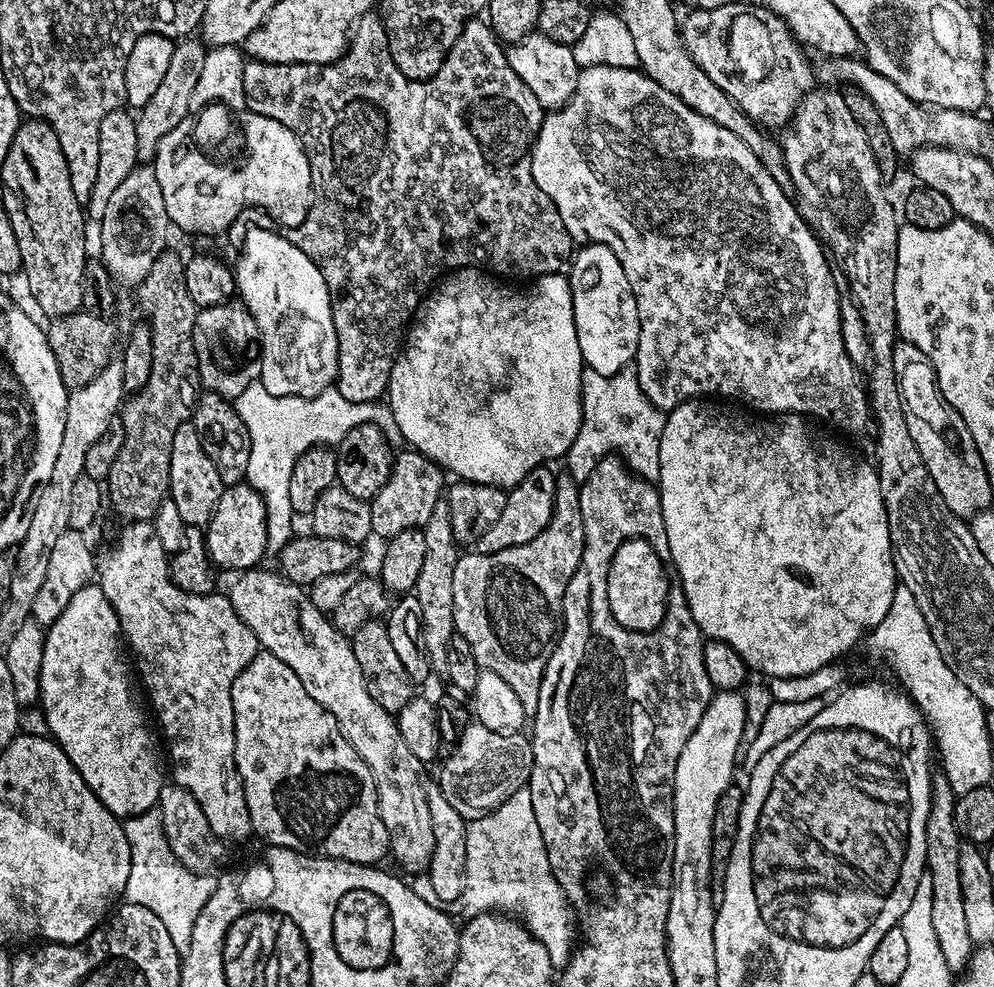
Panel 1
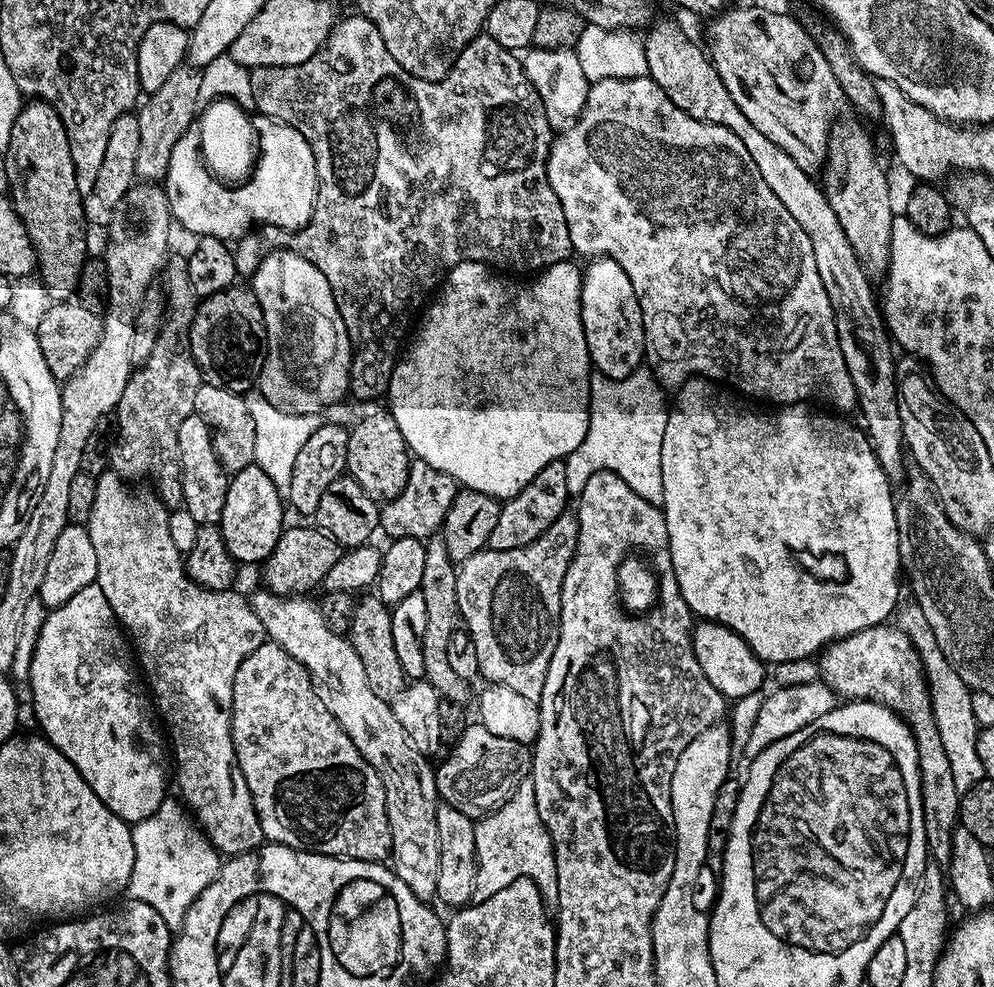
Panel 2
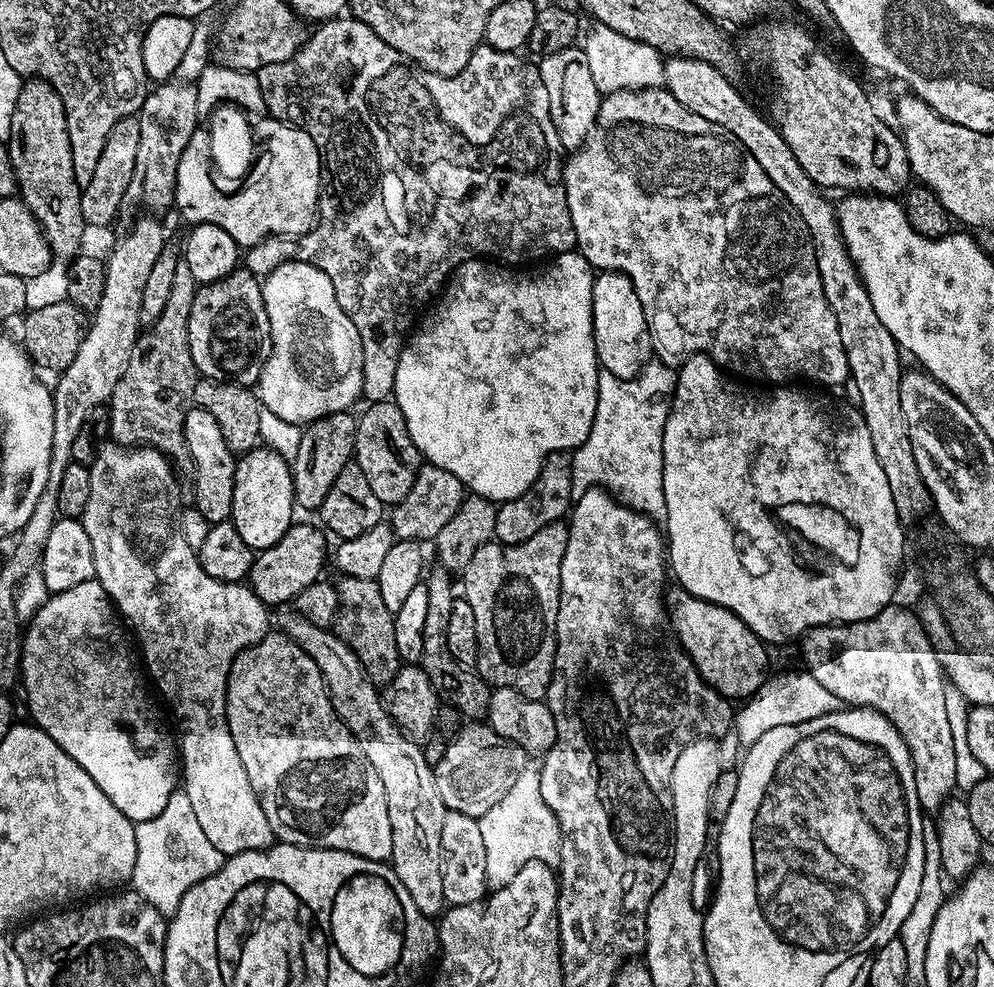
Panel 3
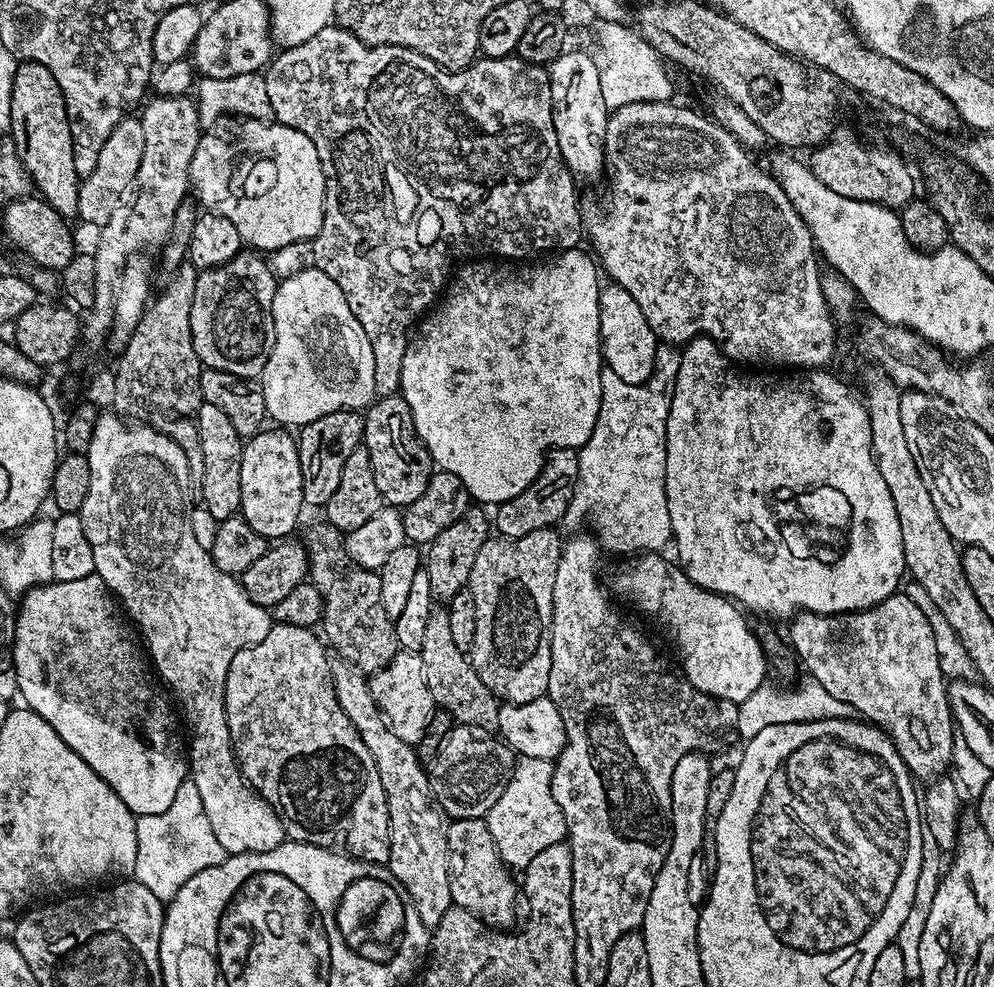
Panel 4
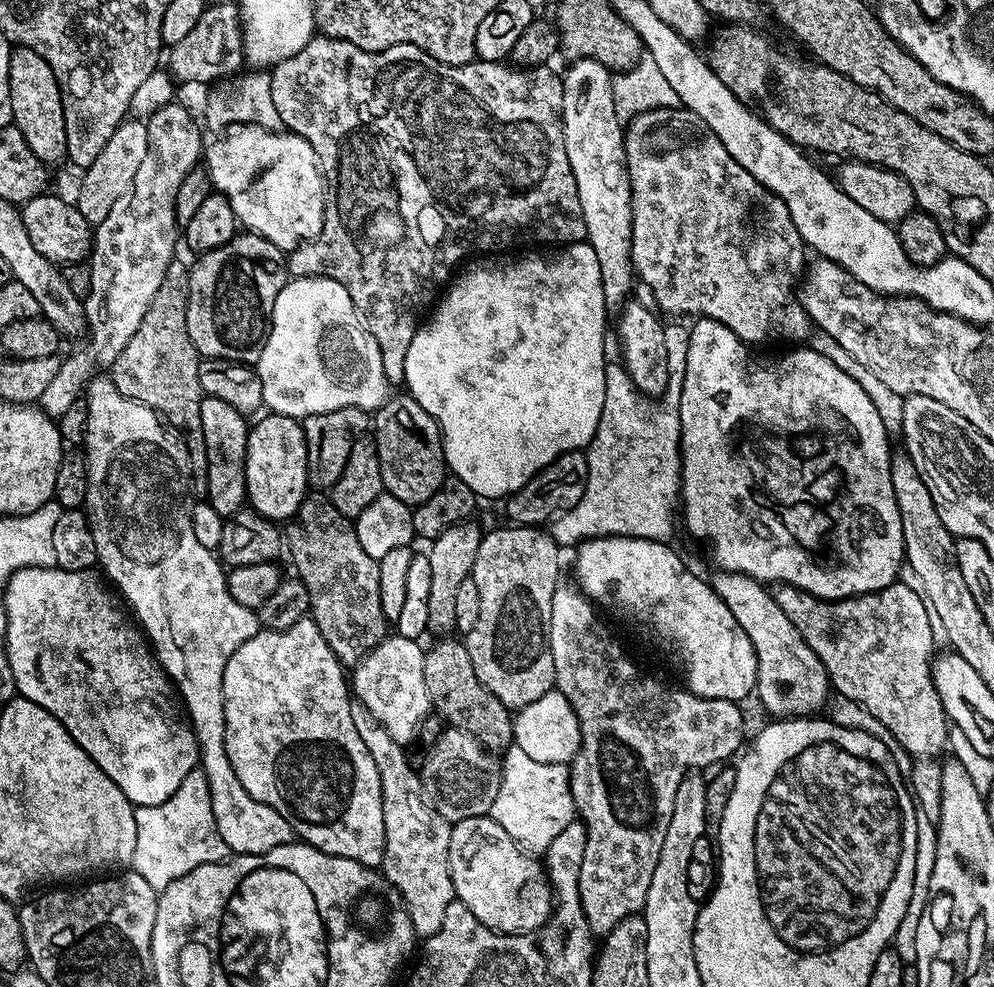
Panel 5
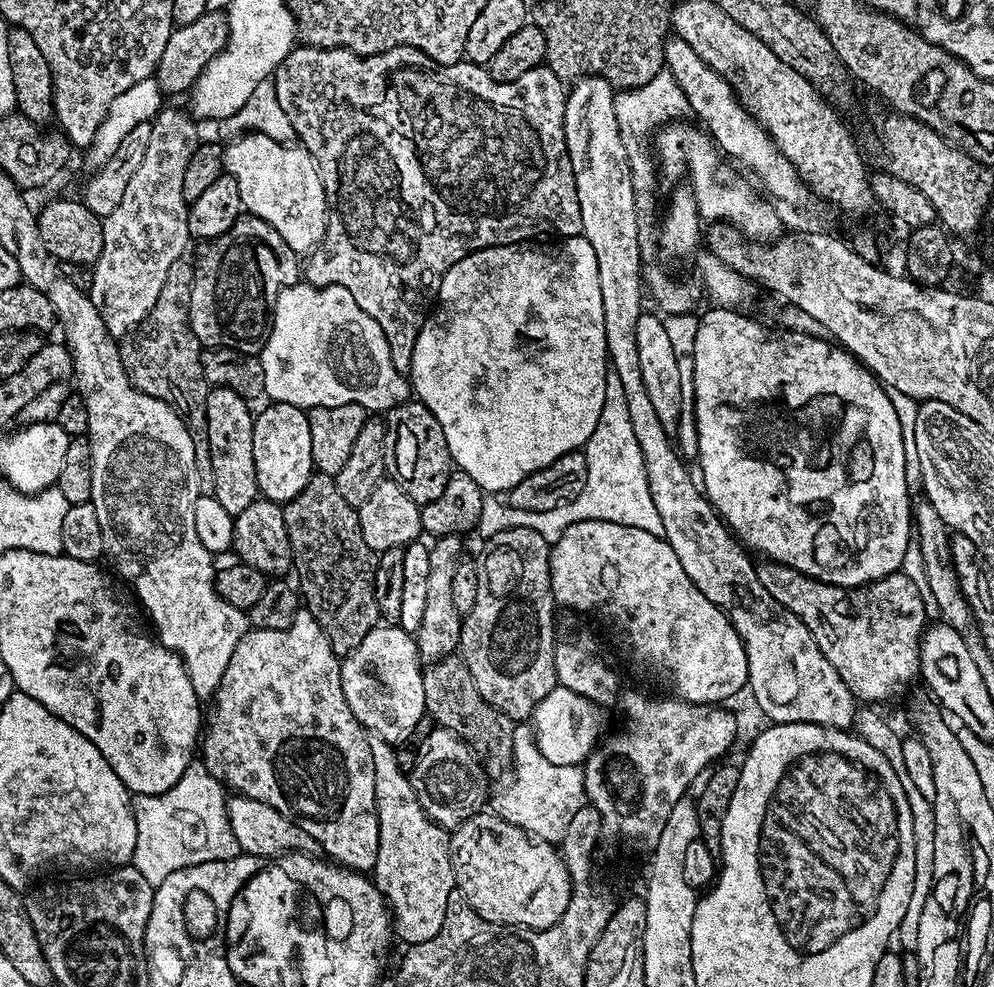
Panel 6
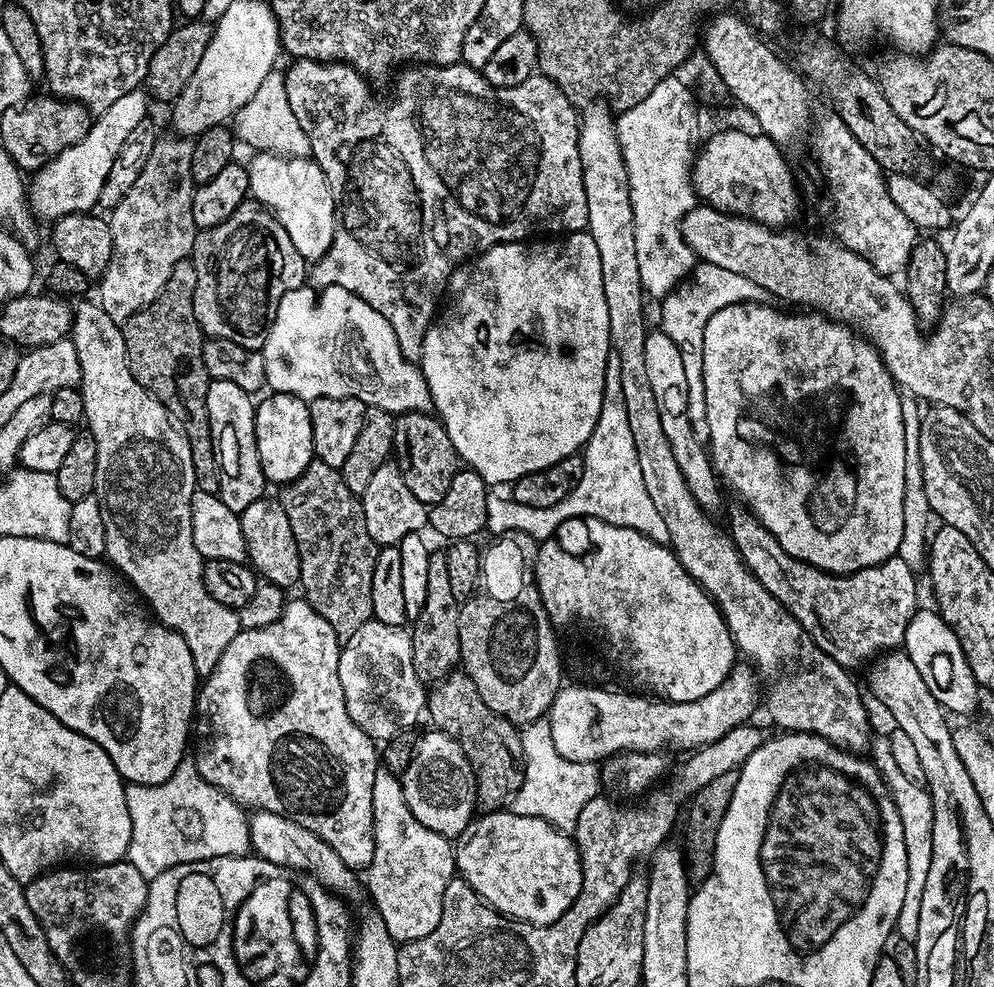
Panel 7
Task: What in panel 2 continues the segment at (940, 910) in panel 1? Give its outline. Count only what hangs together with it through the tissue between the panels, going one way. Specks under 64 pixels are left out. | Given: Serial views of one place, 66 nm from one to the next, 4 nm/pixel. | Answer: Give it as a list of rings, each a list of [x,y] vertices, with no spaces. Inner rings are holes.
[[[885,622],[834,640],[819,653],[823,683],[837,697],[854,700],[873,700],[886,704],[915,734],[918,750],[920,789],[922,790],[923,828],[931,859],[946,866],[951,860],[953,830],[959,825],[960,793],[954,783],[950,760],[938,734],[937,720],[933,716],[931,689],[927,685],[923,664],[912,640],[902,629]]]

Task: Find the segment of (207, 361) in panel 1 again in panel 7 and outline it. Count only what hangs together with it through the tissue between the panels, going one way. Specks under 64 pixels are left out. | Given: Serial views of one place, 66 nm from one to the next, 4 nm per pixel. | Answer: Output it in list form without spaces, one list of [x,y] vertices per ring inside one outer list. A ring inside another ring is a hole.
[[[245,198],[238,210],[234,210],[234,214],[226,218],[226,222],[197,231],[190,259],[196,271],[192,305],[200,329],[205,337],[229,340],[243,348],[263,349],[268,332],[276,320],[278,302],[286,293],[305,287],[306,284],[306,262],[302,254],[294,250],[290,234],[286,234],[282,222],[278,222],[276,216],[273,216],[263,204],[251,198]]]

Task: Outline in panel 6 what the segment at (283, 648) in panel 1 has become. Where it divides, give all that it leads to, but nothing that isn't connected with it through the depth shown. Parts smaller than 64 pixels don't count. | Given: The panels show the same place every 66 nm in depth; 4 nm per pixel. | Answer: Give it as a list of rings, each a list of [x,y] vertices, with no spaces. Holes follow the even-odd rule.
[[[368,736],[374,762],[374,794],[378,814],[378,862],[374,881],[387,900],[394,932],[411,946],[430,942],[446,918],[450,894],[456,888],[450,836],[422,810],[407,771],[400,769],[397,749],[380,736]]]

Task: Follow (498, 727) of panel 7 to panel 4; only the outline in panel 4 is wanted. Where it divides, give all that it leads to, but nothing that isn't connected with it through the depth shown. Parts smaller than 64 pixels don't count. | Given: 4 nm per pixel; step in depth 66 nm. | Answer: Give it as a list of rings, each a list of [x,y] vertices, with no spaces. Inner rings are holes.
[[[433,607],[430,618],[426,618],[418,655],[422,658],[422,670],[426,674],[426,686],[430,686],[432,703],[439,711],[450,713],[456,724],[468,724],[490,733],[497,731],[501,701],[485,686],[482,678],[478,678],[471,659],[454,646],[447,607]]]

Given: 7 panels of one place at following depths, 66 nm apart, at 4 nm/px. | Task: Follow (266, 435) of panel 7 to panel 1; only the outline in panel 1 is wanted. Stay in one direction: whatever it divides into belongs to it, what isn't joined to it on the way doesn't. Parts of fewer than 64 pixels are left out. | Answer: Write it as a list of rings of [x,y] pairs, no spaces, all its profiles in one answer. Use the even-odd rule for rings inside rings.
[[[241,482],[225,487],[206,526],[206,543],[213,565],[217,569],[240,568],[236,570],[251,570],[257,567],[268,548],[267,517],[268,512],[262,498],[252,489],[251,484]]]

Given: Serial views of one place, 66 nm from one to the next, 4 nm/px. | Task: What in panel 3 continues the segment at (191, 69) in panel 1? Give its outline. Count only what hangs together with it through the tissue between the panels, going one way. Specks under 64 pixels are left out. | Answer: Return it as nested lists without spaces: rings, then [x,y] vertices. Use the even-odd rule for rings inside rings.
[[[160,82],[149,91],[138,113],[140,141],[138,158],[134,166],[128,196],[144,210],[160,214],[163,208],[171,209],[176,198],[176,174],[178,162],[196,132],[197,95],[195,83]]]

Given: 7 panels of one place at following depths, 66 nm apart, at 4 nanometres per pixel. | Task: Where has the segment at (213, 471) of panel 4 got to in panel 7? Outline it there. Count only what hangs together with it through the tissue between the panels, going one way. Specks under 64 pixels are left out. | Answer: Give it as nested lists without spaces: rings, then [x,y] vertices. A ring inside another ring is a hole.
[[[209,379],[206,410],[210,418],[212,445],[216,448],[216,464],[220,468],[218,495],[231,512],[239,514],[246,510],[246,506],[258,502],[266,489],[264,467],[258,458],[256,404],[249,392],[242,390],[242,386],[234,386],[234,382],[225,380]]]

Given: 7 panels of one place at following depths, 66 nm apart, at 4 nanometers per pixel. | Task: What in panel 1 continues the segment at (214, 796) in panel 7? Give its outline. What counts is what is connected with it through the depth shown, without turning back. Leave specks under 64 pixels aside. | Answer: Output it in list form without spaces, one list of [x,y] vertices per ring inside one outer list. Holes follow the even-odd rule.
[[[159,811],[129,816],[123,821],[123,826],[126,842],[130,842],[130,878],[126,878],[123,899],[130,904],[146,906],[146,910],[150,910],[161,920],[162,926],[166,926],[170,938],[174,938],[178,946],[186,946],[202,906],[206,906],[210,894],[214,894],[217,877],[194,873],[177,860],[164,837]]]

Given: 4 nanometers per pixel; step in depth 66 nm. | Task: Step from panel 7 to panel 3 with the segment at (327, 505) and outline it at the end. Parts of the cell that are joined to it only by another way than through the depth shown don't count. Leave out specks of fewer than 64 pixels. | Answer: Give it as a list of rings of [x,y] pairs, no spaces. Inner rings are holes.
[[[341,575],[334,587],[338,594],[340,608],[336,611],[334,631],[358,658],[365,676],[377,686],[388,685],[402,667],[398,654],[398,642],[394,642],[394,614],[386,610],[386,602],[378,590],[375,579],[359,580],[356,577]]]

